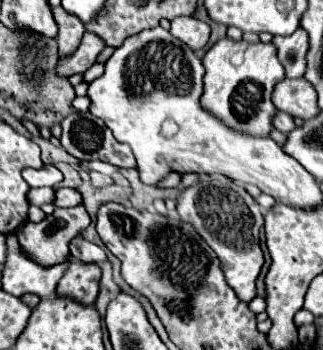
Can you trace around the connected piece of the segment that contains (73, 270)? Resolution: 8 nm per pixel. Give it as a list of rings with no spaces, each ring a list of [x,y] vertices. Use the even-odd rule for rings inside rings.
[[[72,262],[58,280],[56,292],[60,296],[74,298],[80,304],[92,306],[98,296],[98,282],[100,282],[100,268],[96,264]]]

